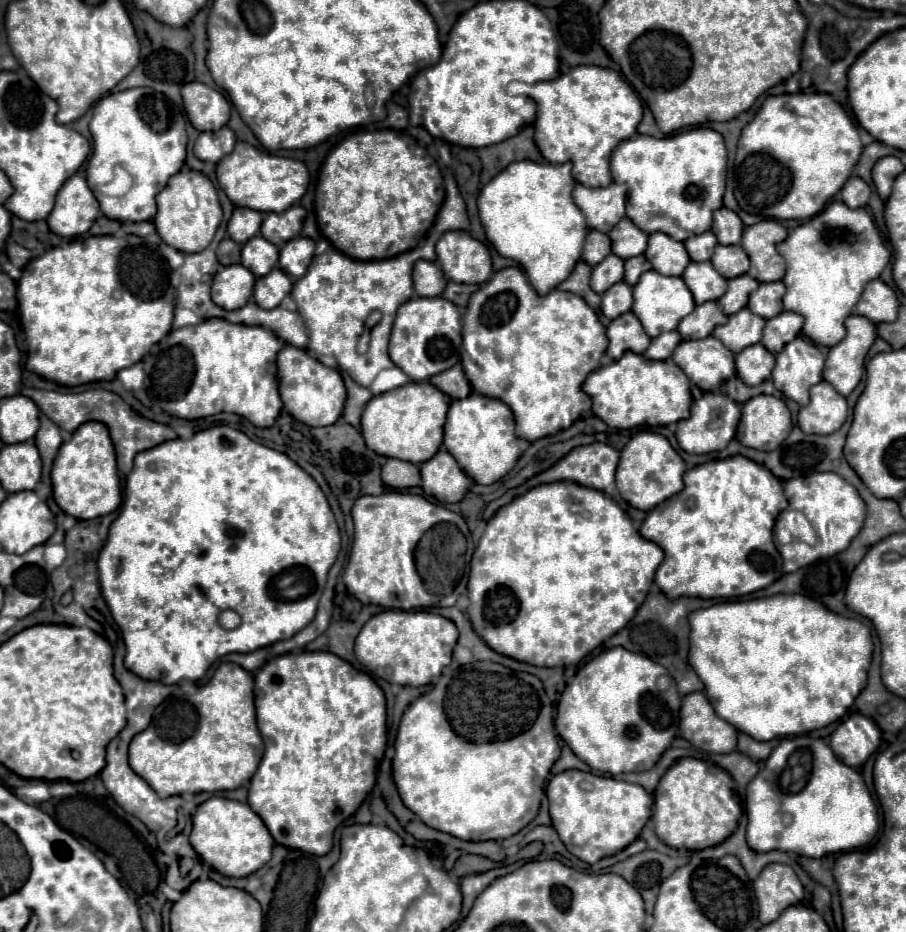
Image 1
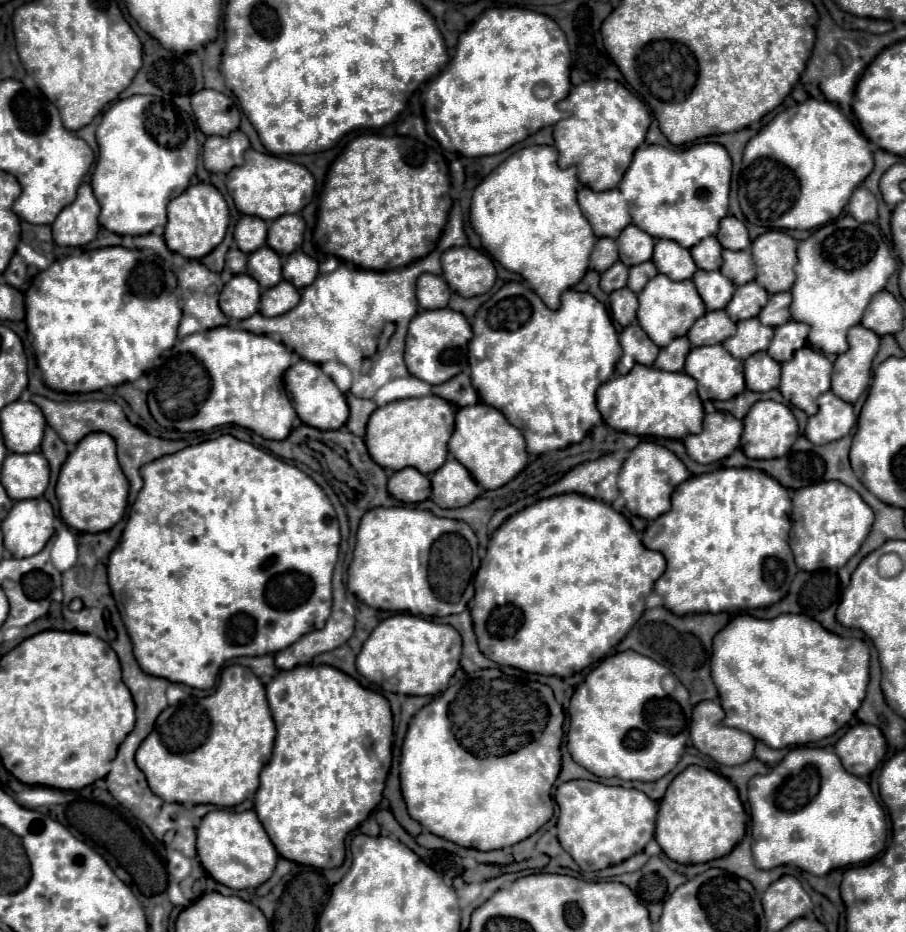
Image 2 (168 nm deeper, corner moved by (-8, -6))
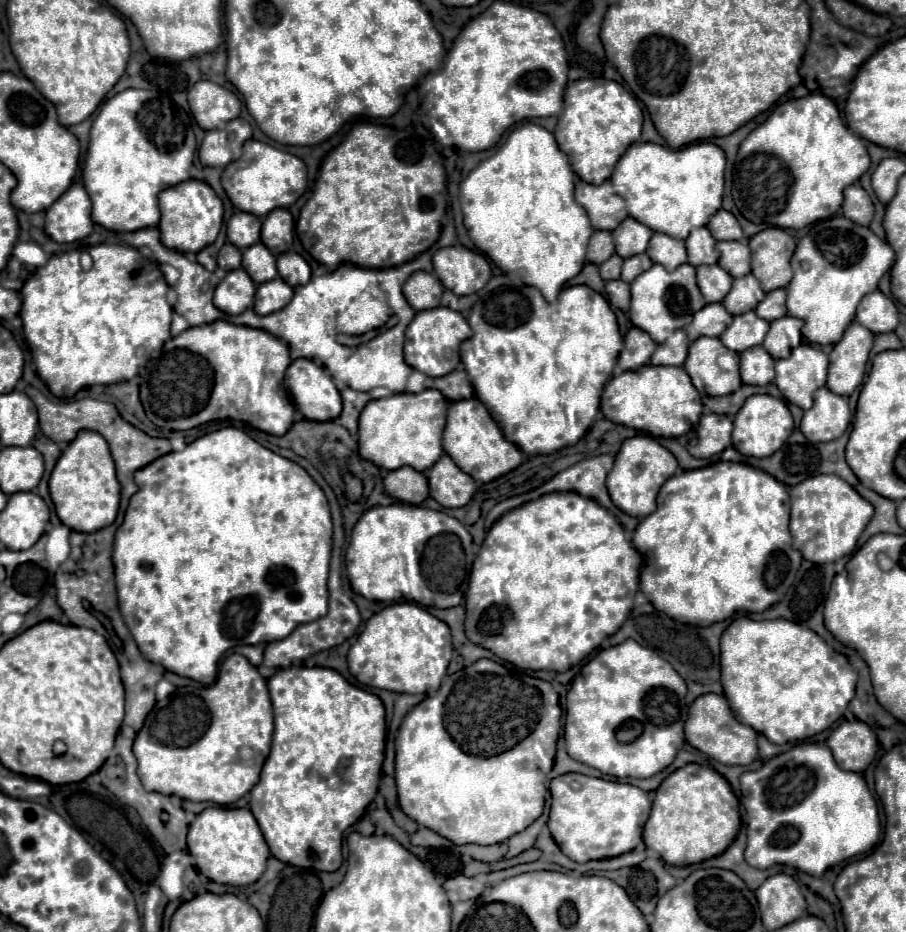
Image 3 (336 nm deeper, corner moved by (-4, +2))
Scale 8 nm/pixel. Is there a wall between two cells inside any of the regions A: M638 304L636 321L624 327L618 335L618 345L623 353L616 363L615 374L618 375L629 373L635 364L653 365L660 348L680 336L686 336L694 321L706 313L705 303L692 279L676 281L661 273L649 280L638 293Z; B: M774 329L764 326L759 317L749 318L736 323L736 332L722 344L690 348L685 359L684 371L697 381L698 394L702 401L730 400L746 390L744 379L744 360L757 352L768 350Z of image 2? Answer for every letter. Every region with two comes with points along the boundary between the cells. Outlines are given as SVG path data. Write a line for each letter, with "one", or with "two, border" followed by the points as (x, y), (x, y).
A: two, border (637, 320), (637, 323), (646, 335), (659, 348)
B: two, border (721, 344), (732, 353), (743, 361)

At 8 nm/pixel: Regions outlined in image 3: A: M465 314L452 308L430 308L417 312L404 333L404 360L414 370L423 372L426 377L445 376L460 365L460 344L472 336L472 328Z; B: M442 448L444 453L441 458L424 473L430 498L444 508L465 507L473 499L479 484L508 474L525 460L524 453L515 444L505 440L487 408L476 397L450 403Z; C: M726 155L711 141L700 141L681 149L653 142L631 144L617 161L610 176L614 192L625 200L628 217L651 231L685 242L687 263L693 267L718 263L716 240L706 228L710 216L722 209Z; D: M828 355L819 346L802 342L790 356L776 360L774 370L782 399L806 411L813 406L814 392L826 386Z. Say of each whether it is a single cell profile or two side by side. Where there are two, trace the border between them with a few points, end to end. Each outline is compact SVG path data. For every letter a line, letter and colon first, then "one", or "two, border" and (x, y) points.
A: one
B: two, border (444, 453), (460, 468), (478, 484)
C: two, border (706, 226), (695, 227), (684, 240)
D: one

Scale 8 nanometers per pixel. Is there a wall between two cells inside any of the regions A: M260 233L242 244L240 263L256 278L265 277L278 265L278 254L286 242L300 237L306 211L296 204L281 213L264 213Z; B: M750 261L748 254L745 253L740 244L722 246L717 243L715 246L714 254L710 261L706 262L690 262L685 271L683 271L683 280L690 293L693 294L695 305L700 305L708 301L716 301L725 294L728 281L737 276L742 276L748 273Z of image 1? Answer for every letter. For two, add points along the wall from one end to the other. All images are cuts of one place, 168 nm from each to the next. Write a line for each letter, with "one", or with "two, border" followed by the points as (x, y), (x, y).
A: two, border (259, 233), (269, 241), (279, 249)
B: two, border (710, 260), (712, 267), (728, 280)

